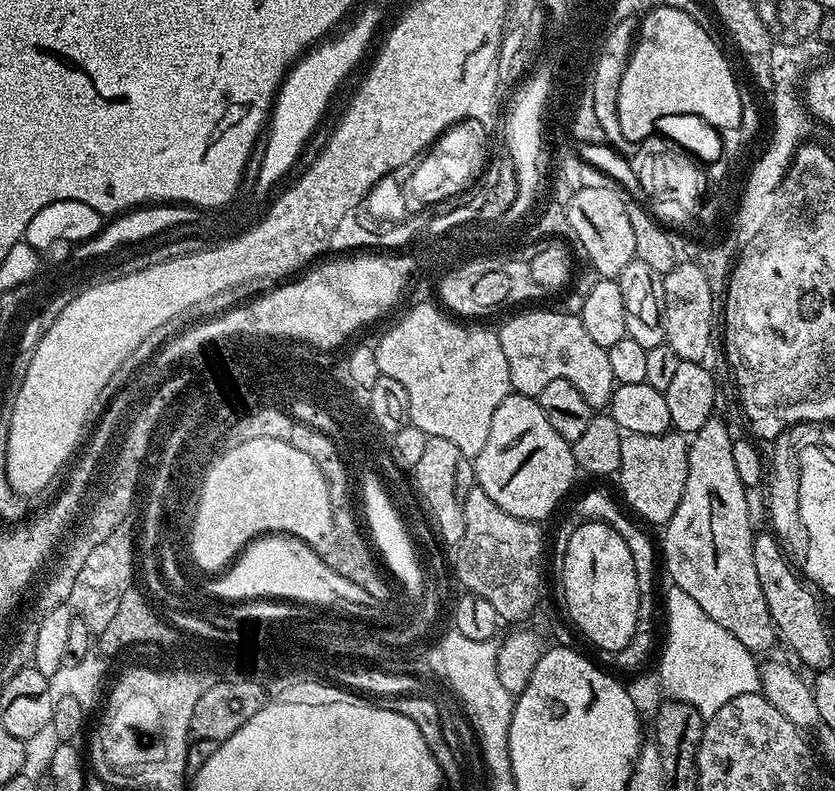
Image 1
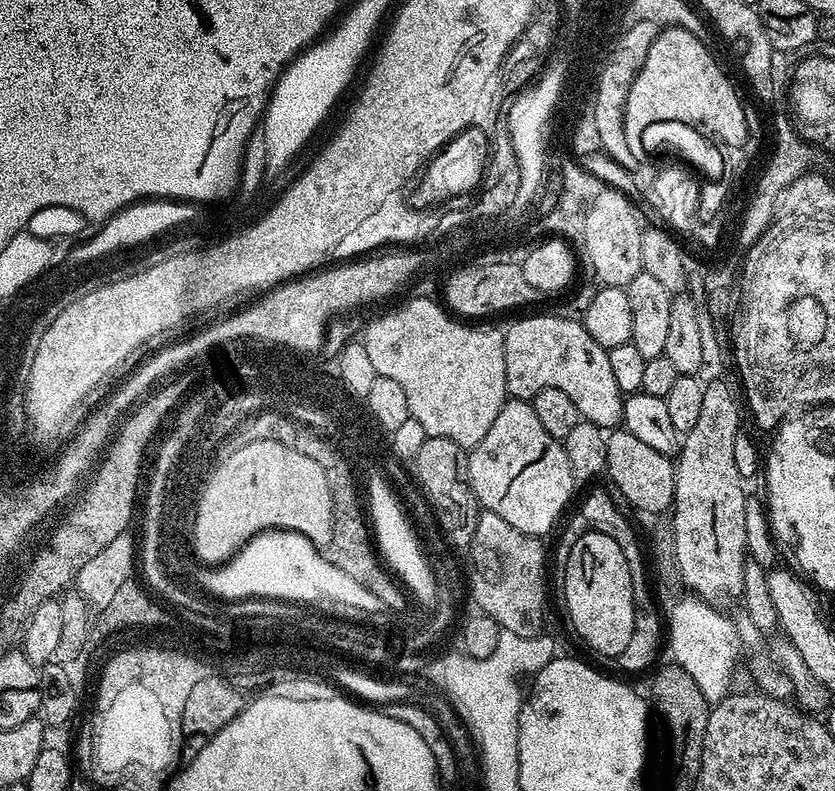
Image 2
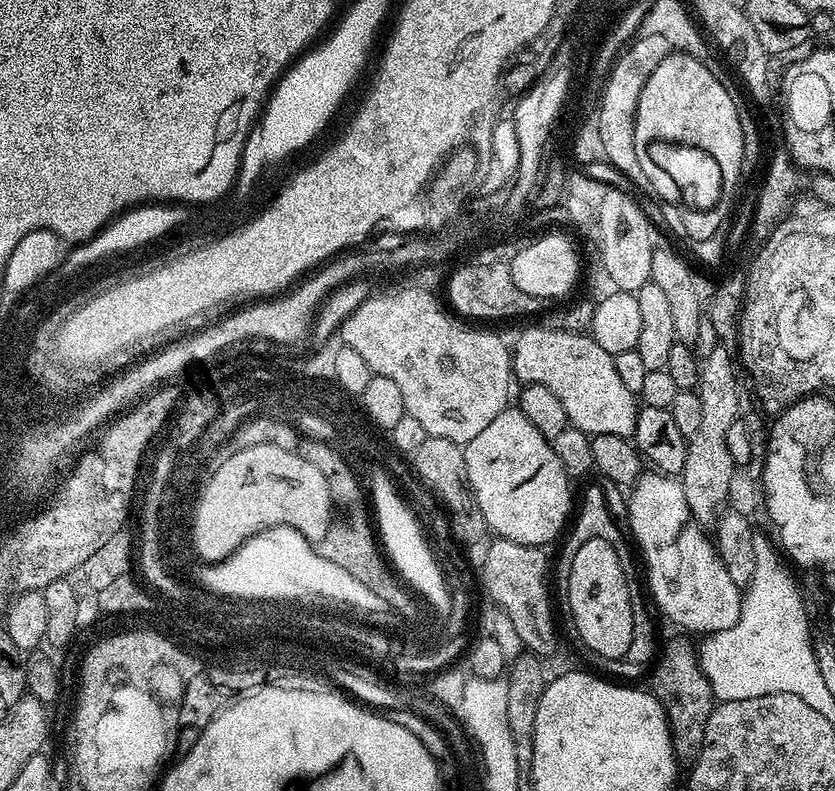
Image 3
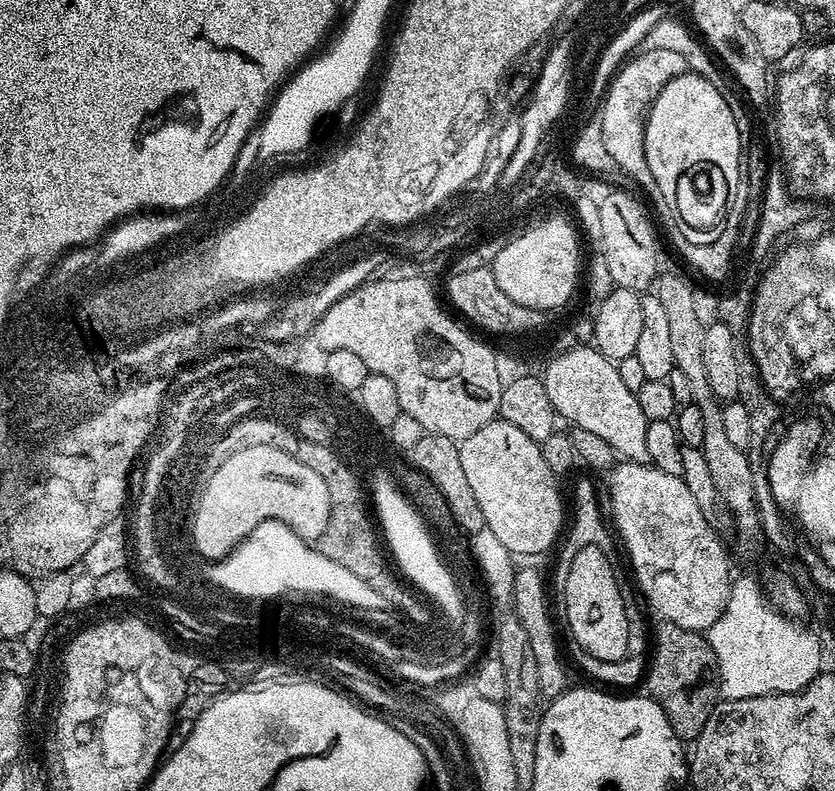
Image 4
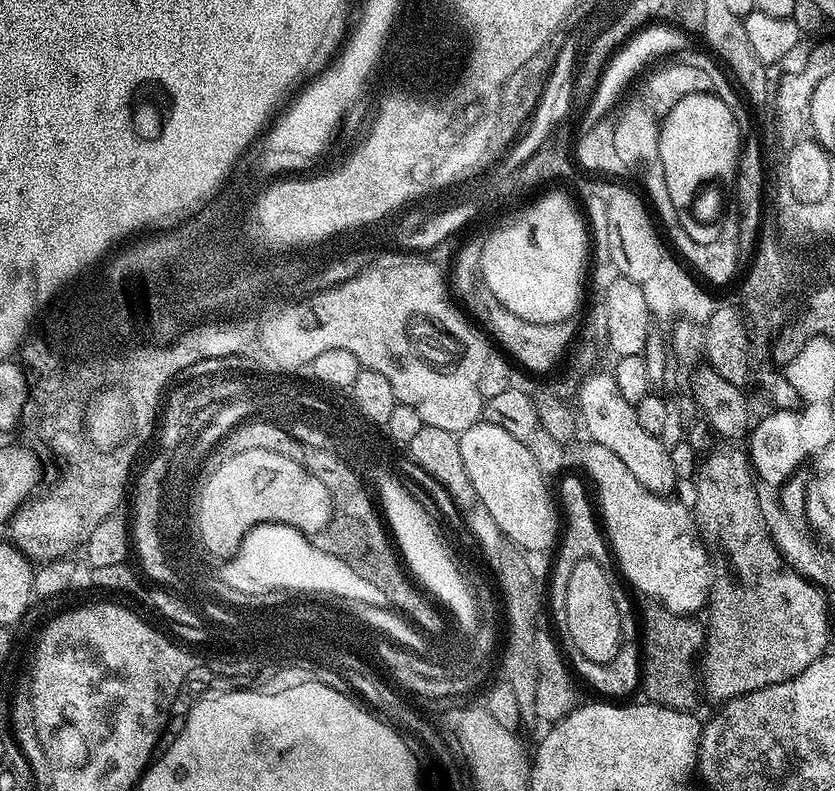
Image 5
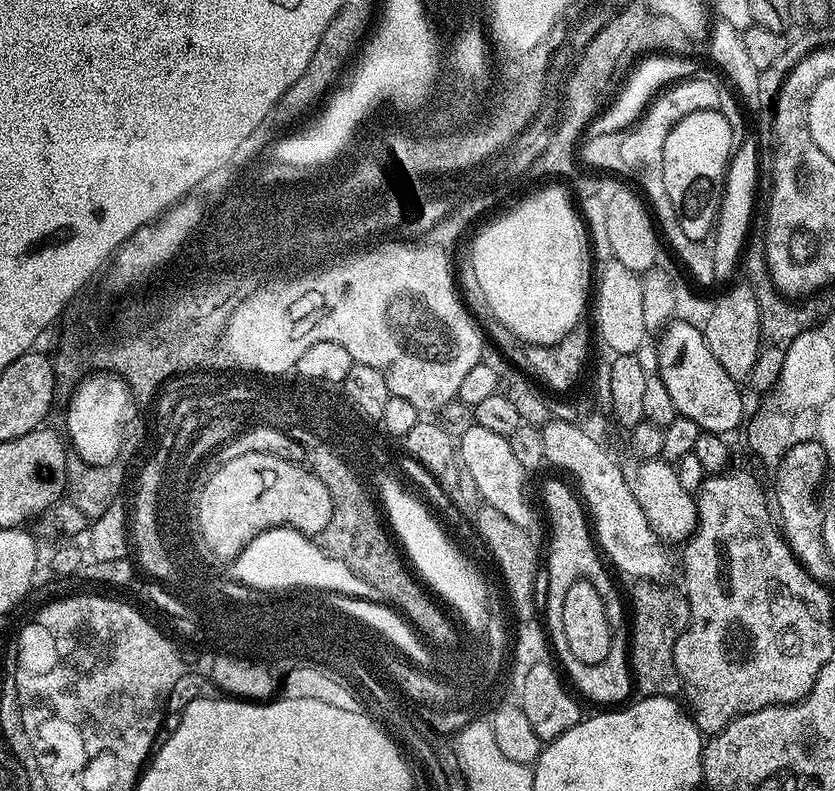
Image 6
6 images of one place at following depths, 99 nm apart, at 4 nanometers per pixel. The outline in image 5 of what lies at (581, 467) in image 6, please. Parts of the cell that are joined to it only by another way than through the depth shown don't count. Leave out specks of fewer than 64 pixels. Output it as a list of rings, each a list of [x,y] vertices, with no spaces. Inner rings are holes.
[[[591,442],[586,446],[582,464],[593,480],[602,528],[625,580],[672,613],[692,616],[701,611],[707,605],[714,569],[691,507],[675,496],[646,490],[606,446]]]

